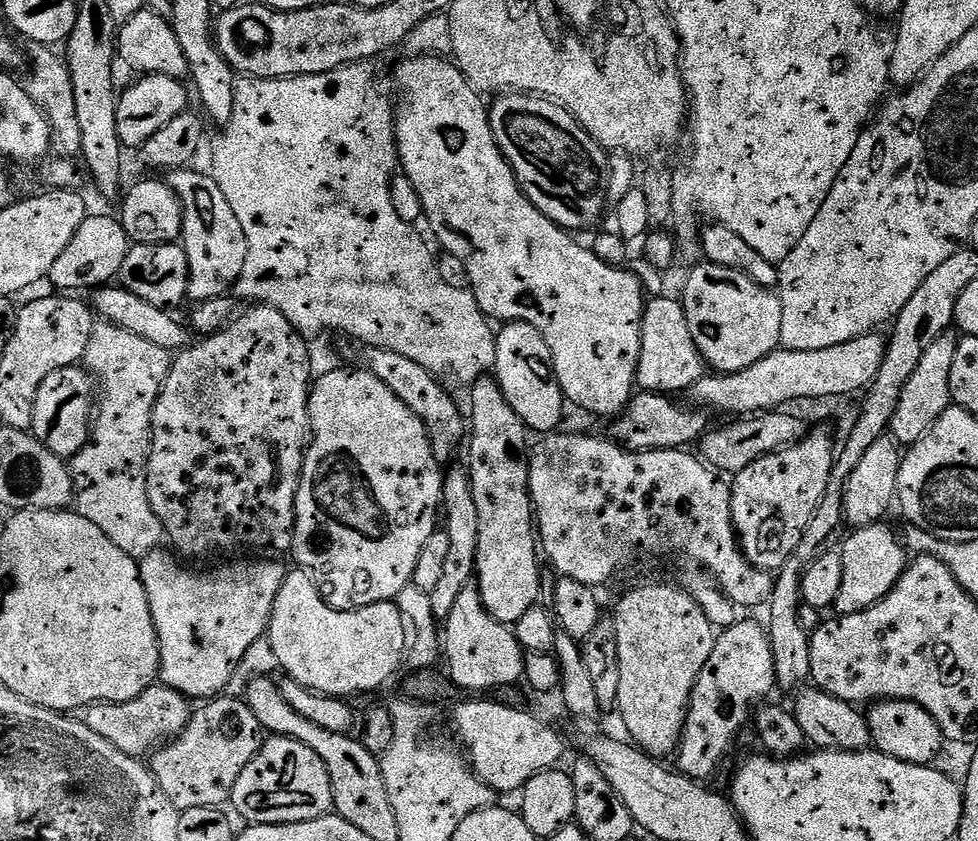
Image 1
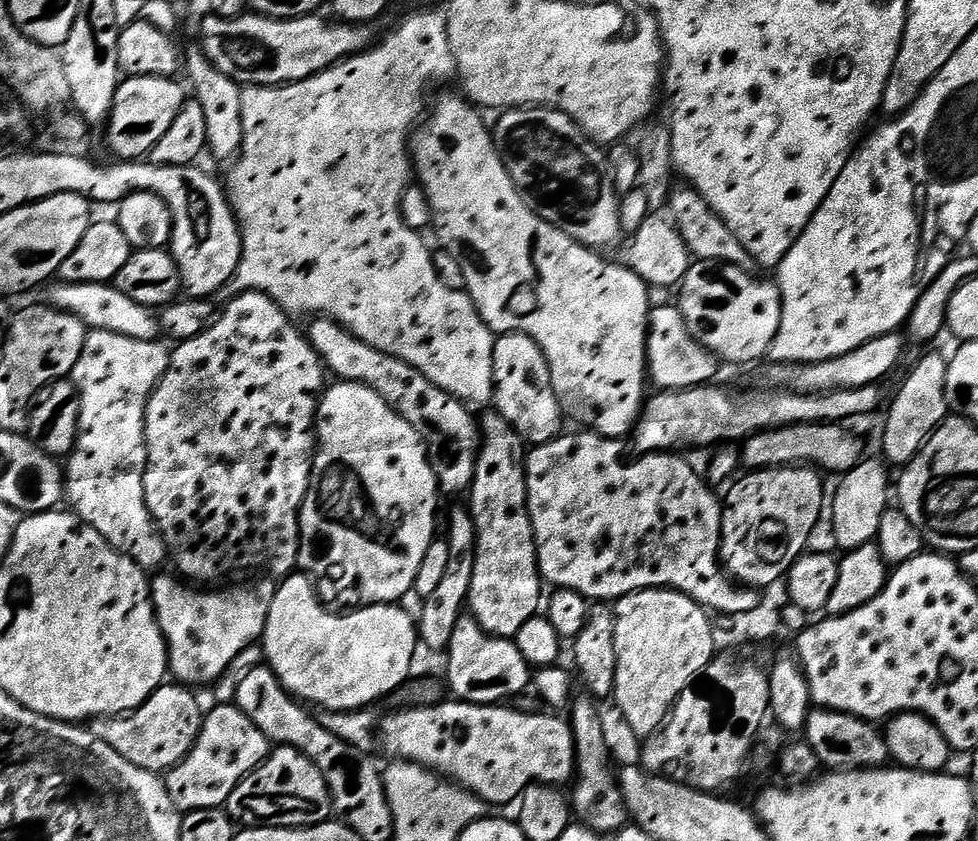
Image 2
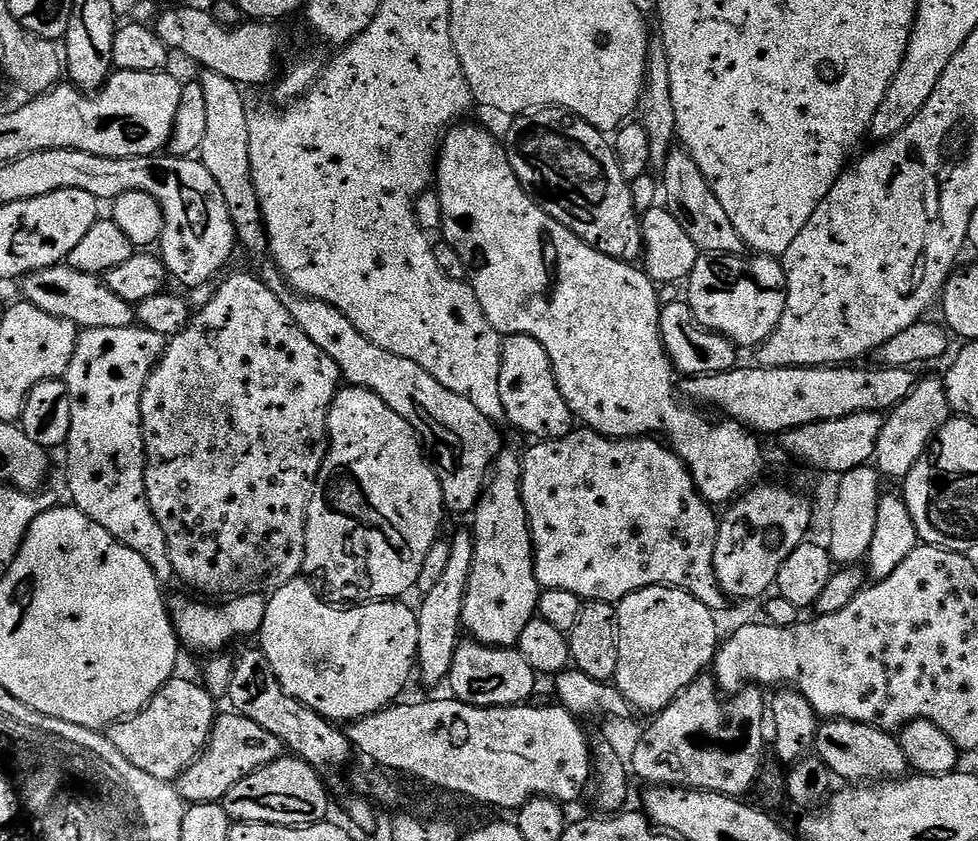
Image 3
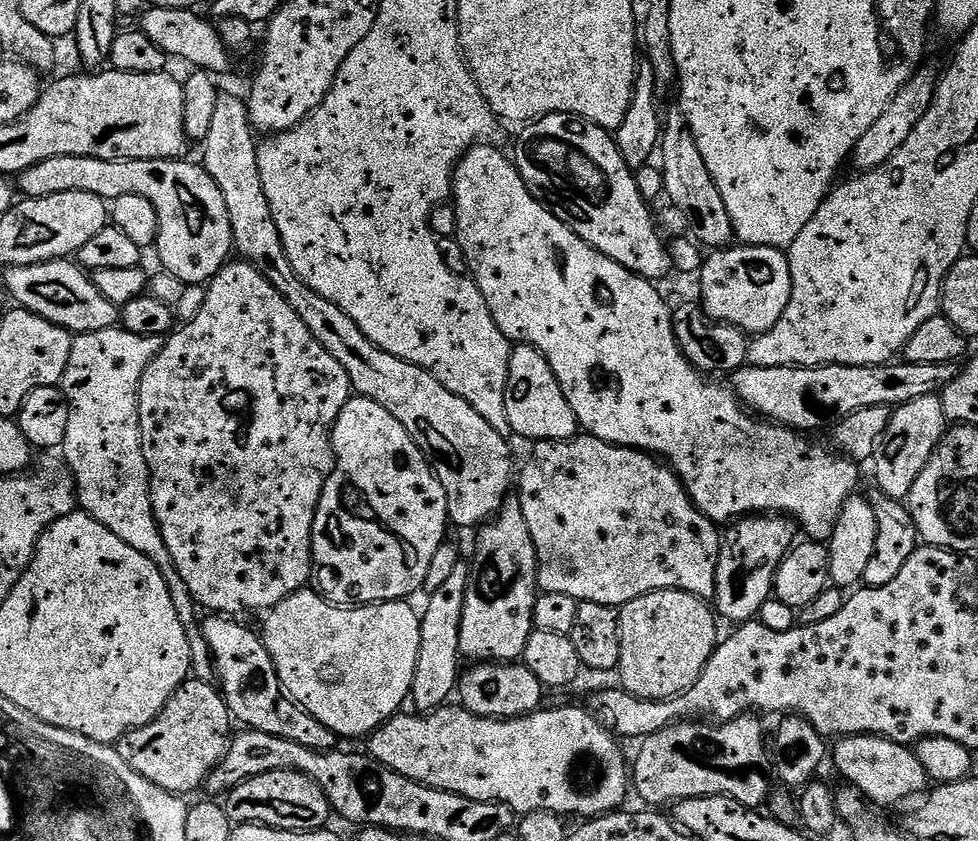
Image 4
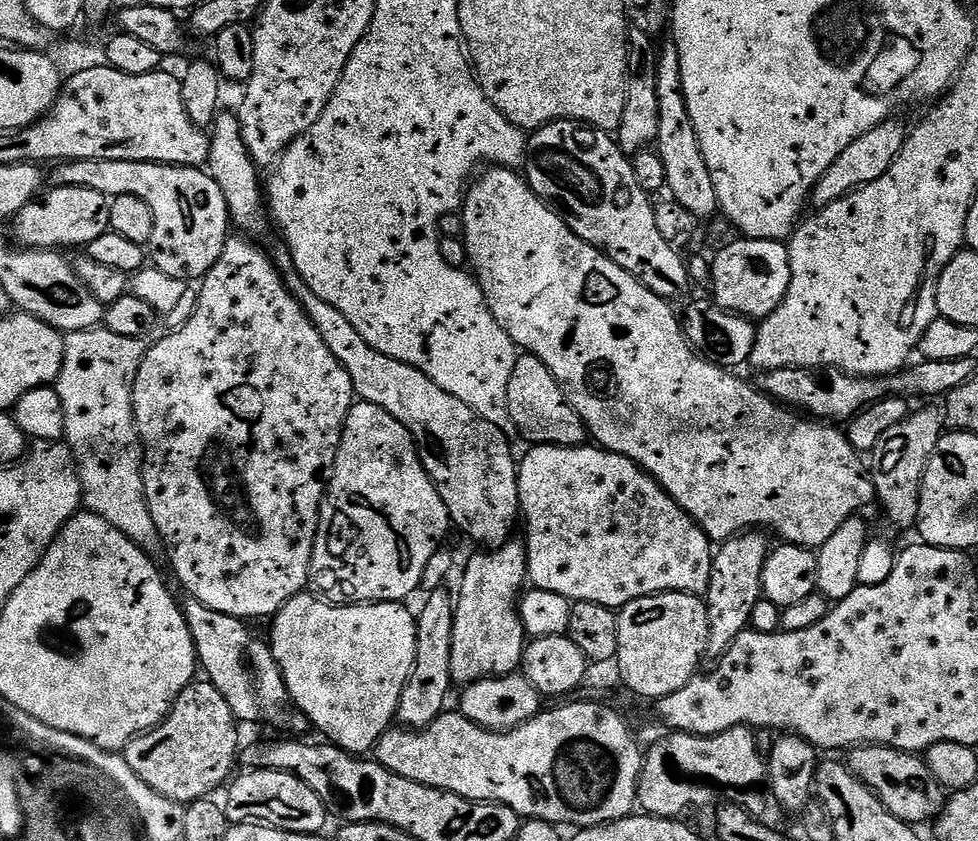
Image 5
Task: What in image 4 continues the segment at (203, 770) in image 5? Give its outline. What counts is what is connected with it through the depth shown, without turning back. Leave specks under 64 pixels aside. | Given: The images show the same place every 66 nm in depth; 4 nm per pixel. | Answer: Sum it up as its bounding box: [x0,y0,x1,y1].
[119,678,234,794]

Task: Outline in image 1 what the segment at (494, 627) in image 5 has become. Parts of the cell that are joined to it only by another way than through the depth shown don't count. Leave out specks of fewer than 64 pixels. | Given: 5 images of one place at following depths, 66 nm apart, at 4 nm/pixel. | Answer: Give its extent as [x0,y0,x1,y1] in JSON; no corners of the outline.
[466,375,542,626]

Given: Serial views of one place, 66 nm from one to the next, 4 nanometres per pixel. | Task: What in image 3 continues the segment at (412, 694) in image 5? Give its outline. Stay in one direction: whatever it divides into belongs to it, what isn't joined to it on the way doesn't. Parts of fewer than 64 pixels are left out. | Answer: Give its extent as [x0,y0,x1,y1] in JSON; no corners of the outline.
[418,530,476,684]

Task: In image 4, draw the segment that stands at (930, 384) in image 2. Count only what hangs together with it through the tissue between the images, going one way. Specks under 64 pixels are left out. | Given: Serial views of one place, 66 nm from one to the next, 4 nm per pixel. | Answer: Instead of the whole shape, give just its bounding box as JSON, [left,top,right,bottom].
[870,395,945,501]

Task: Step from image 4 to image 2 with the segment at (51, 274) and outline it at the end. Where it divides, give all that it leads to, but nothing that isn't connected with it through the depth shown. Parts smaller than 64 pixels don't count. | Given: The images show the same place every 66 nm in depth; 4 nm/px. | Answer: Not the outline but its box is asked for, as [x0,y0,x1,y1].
[47,282,162,340]

